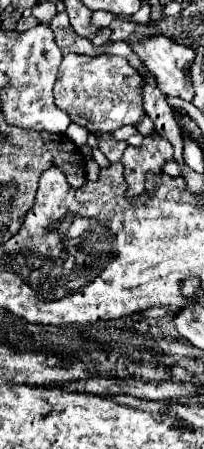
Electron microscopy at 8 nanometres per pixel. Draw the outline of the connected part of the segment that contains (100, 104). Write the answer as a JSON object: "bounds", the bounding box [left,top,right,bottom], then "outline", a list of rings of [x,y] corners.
{"bounds":[53,54,145,132],"outline":[[[67,54],[59,66],[53,96],[55,106],[69,114],[69,118],[89,132],[115,132],[125,124],[135,124],[145,116],[141,104],[143,78],[121,56],[81,56]]]}

